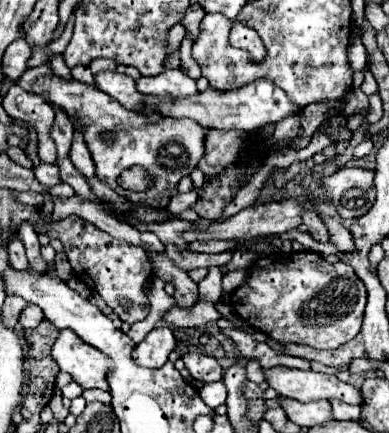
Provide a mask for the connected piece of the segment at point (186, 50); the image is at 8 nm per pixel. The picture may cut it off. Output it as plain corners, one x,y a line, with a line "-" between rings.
184,36
184,40
182,40
182,46
180,46
180,58
182,58
182,72
184,74
188,74
190,78
194,78
194,80
198,80
200,78
200,68
198,68
198,64
196,64
196,60
192,58
192,36

